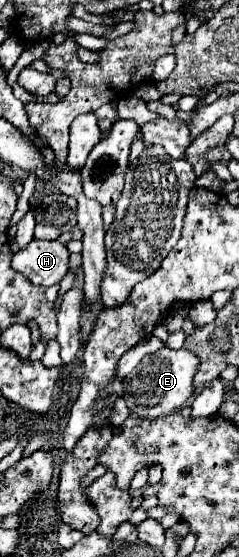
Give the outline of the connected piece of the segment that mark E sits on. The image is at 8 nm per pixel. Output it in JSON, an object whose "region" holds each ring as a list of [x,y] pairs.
{"region":[[[163,347],[151,355],[145,355],[141,363],[123,379],[125,383],[125,401],[131,411],[131,415],[141,419],[157,419],[163,415],[169,415],[173,411],[181,411],[189,401],[189,397],[195,393],[193,377],[197,373],[199,359],[187,351],[187,349],[169,349]]]}

